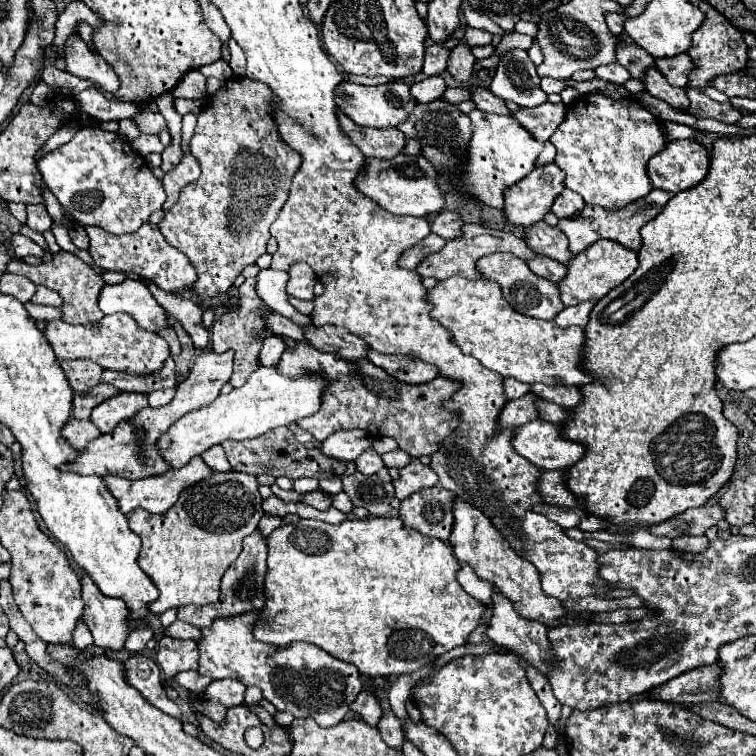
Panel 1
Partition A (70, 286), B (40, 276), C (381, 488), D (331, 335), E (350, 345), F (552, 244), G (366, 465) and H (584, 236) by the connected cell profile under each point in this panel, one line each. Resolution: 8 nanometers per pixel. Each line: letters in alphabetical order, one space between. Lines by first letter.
A B
C
D E
F
G
H

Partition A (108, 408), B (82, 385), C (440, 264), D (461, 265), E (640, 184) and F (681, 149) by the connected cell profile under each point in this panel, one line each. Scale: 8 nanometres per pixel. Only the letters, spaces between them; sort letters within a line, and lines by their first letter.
A
B
C D
E
F

